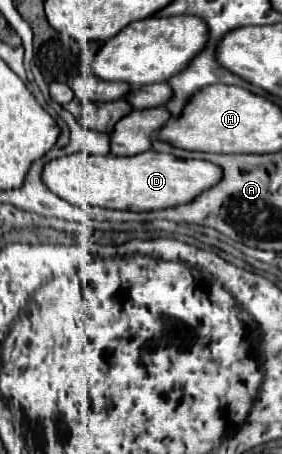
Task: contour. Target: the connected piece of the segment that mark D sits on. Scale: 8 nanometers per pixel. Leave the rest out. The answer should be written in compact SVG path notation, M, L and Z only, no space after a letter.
M144 151L130 157L114 155L90 155L90 153L72 153L66 157L52 159L42 169L42 183L62 197L64 201L86 207L104 207L104 209L128 209L128 211L152 211L162 207L176 207L178 203L190 203L198 191L218 183L222 169L208 161L196 159L178 159L168 153Z

